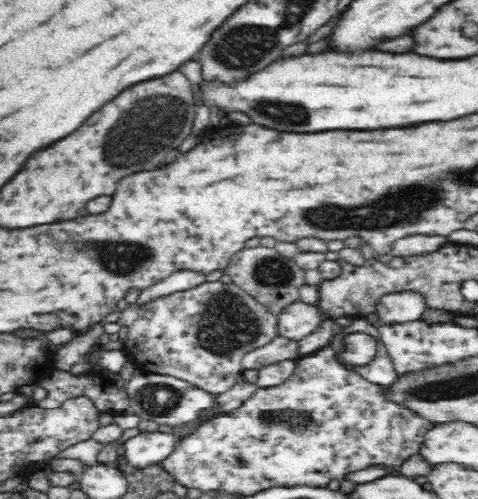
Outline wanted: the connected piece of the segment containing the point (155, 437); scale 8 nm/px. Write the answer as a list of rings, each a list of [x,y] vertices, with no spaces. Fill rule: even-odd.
[[[139,431],[137,436],[127,439],[123,443],[125,456],[133,466],[147,467],[151,464],[160,464],[168,455],[173,453],[180,439],[173,433],[152,433]]]

